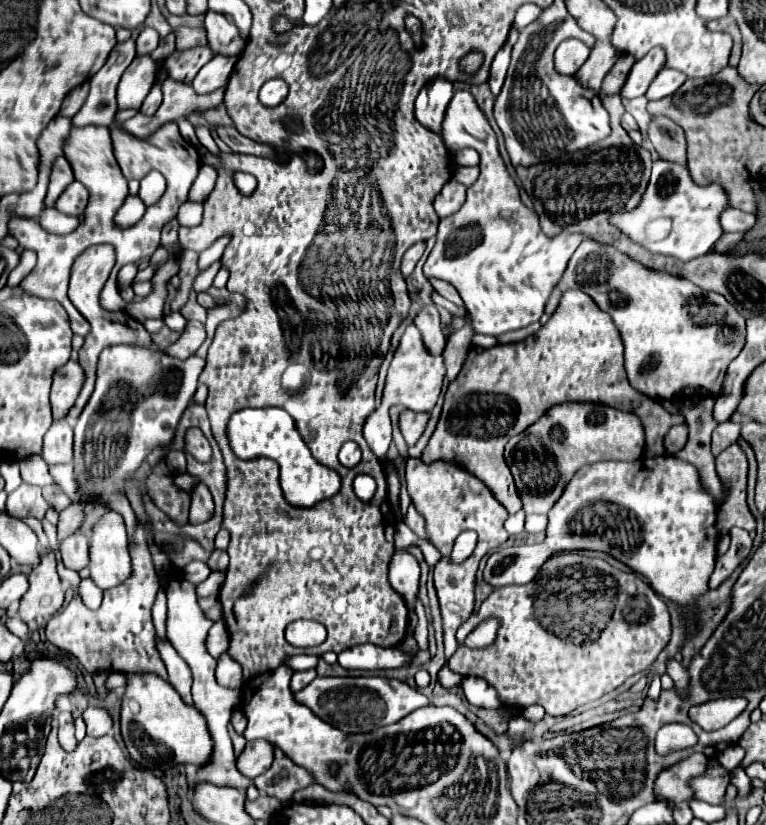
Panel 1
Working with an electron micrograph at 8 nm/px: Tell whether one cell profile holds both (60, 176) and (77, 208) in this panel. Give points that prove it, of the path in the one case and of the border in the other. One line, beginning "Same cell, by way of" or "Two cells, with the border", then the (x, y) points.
Two cells, with the border (55, 206), (55, 203), (57, 202), (59, 195), (61, 195), (61, 193), (63, 193), (63, 191), (65, 191), (65, 189), (74, 180)

